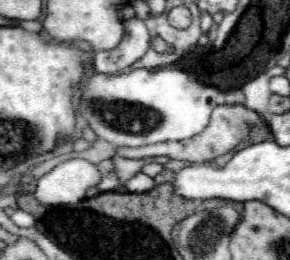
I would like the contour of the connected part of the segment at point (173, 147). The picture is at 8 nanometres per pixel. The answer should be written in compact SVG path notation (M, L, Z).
M218 105L214 111L212 111L212 119L208 123L208 127L186 139L186 141L170 141L170 143L150 143L150 145L142 145L142 147L118 147L114 155L120 155L120 157L128 157L128 159L144 159L144 157L158 157L158 155L164 155L164 157L170 157L170 159L182 159L182 161L188 161L188 163L206 163L206 161L212 161L228 151L232 151L242 139L248 137L248 129L250 127L260 127L260 117L248 109L248 107L242 107L242 105Z

